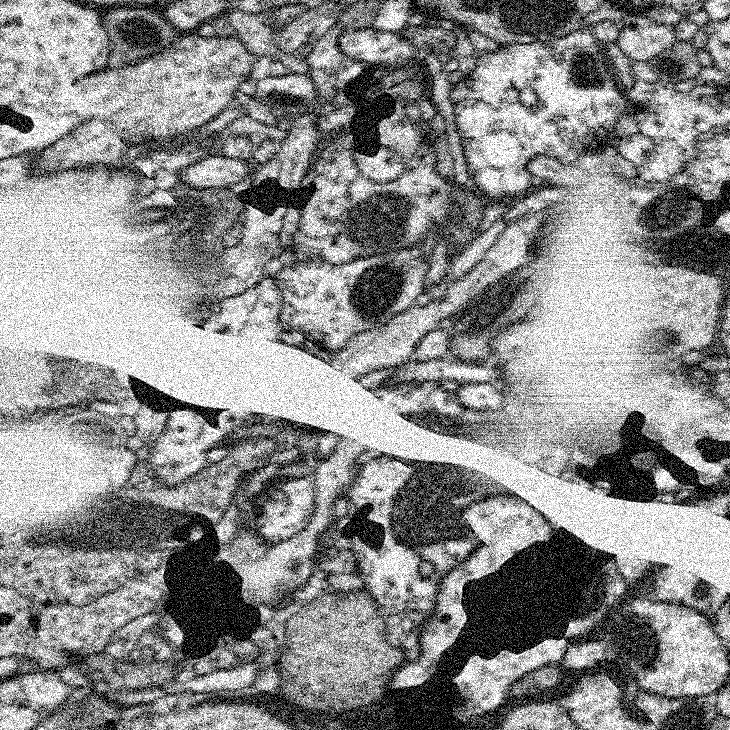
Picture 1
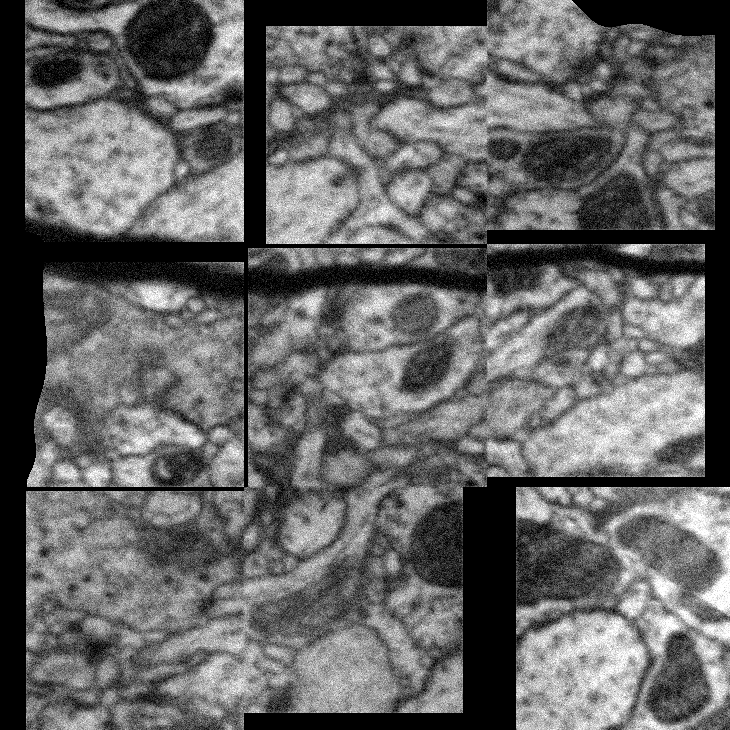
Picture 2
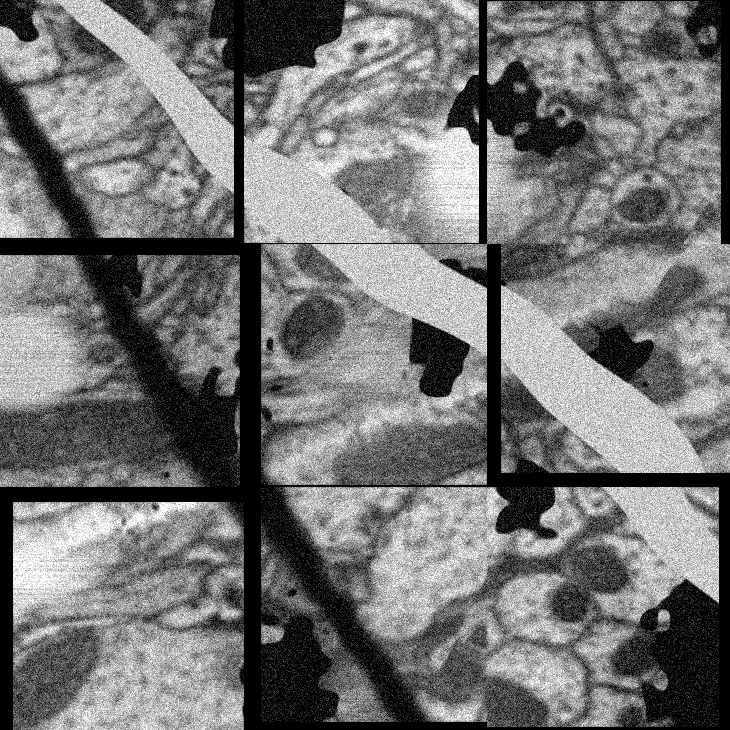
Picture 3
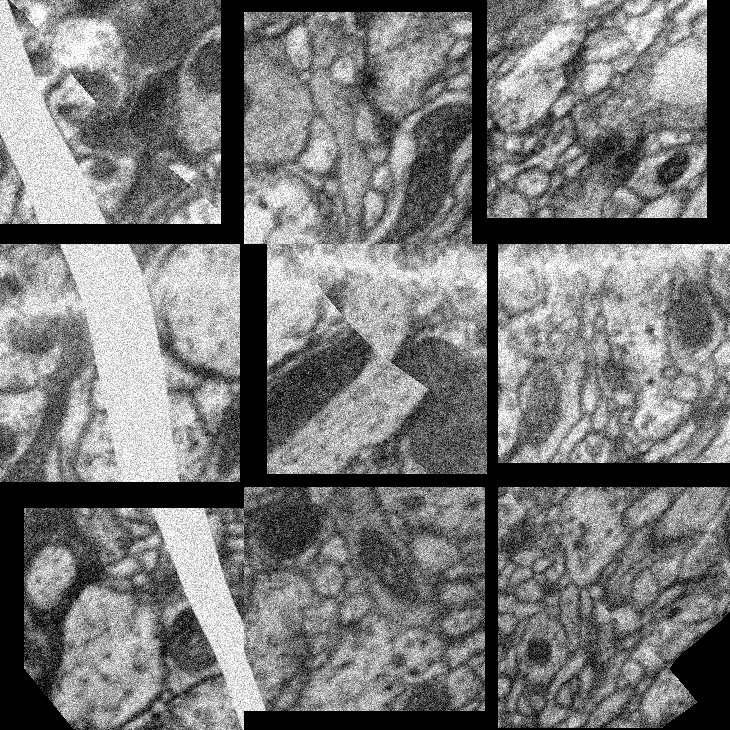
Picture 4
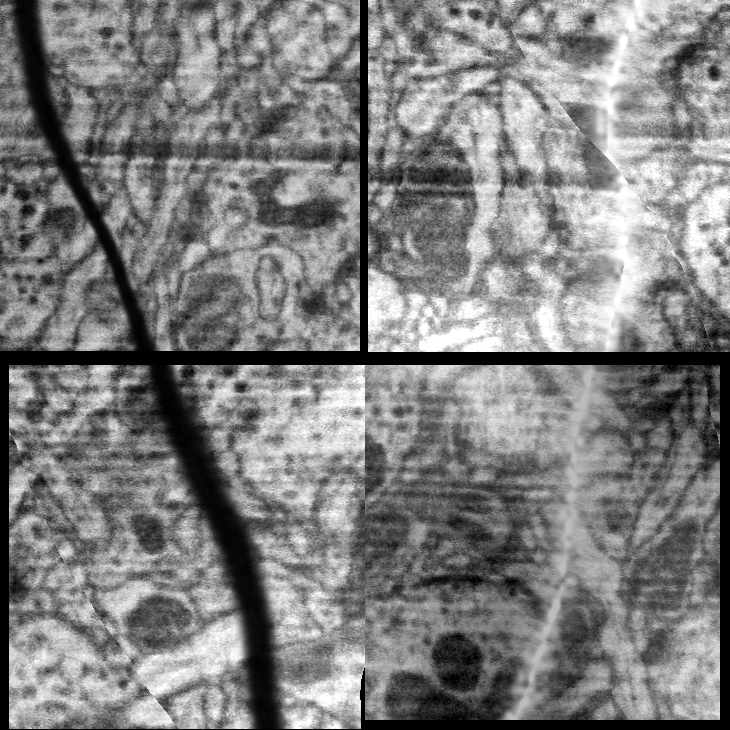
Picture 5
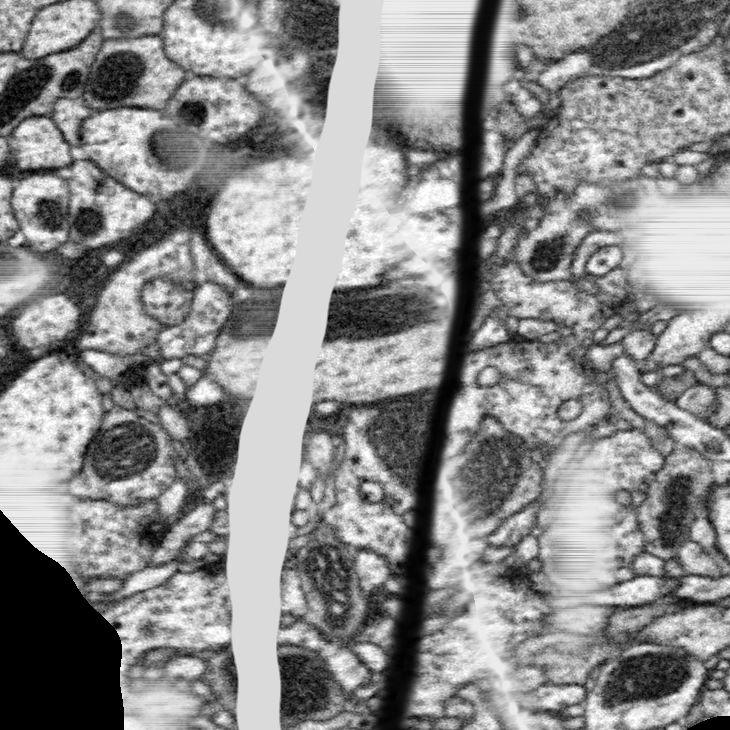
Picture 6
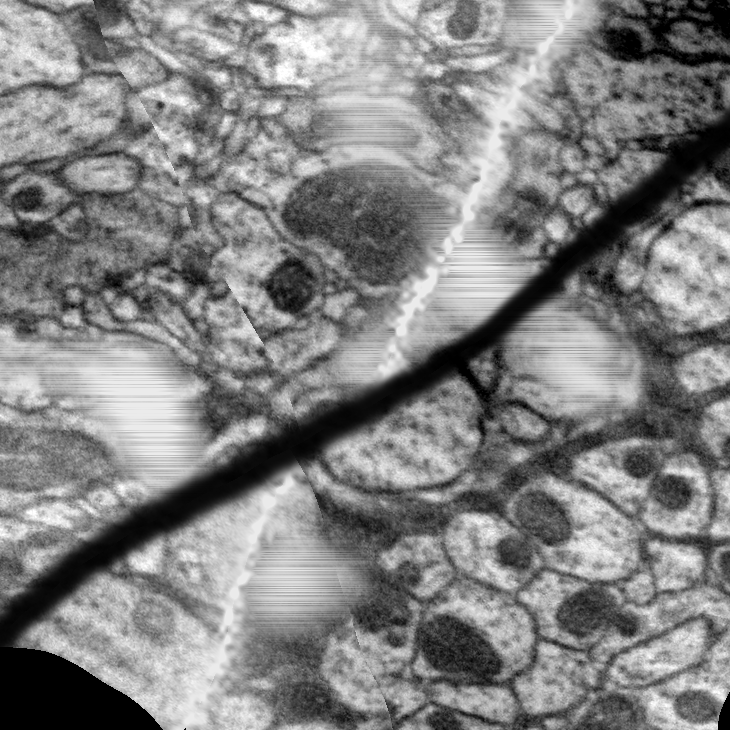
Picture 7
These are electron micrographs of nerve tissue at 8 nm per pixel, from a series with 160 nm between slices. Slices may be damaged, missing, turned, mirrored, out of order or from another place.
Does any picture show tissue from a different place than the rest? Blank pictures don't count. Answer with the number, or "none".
5

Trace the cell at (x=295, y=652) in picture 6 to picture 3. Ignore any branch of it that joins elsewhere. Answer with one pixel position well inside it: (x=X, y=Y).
(x=675, y=38)

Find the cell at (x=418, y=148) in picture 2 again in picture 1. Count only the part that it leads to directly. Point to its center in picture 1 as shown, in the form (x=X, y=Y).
(x=314, y=24)

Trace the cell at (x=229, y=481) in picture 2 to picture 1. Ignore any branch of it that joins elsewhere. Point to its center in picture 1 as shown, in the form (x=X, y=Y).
(x=152, y=418)

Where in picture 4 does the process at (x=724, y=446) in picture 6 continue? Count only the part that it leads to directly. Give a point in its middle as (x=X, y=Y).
(x=511, y=207)

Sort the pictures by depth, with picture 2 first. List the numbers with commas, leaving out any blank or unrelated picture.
2, 1, 3, 7, 4, 6

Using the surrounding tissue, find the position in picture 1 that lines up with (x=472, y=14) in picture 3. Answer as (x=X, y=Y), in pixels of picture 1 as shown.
(x=462, y=37)

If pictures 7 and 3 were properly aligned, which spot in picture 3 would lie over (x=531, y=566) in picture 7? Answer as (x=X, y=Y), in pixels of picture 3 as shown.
(x=576, y=609)

